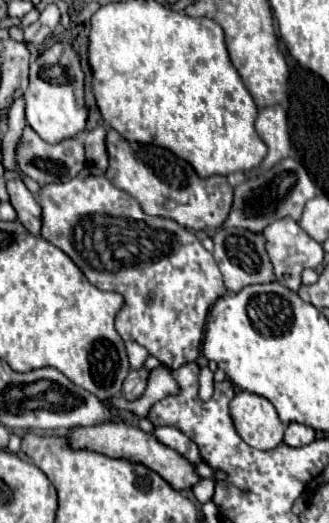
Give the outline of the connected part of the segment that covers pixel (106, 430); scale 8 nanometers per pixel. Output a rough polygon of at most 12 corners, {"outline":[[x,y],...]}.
{"outline":[[126,422],[74,428],[72,448],[140,462],[192,490],[194,464]]}

